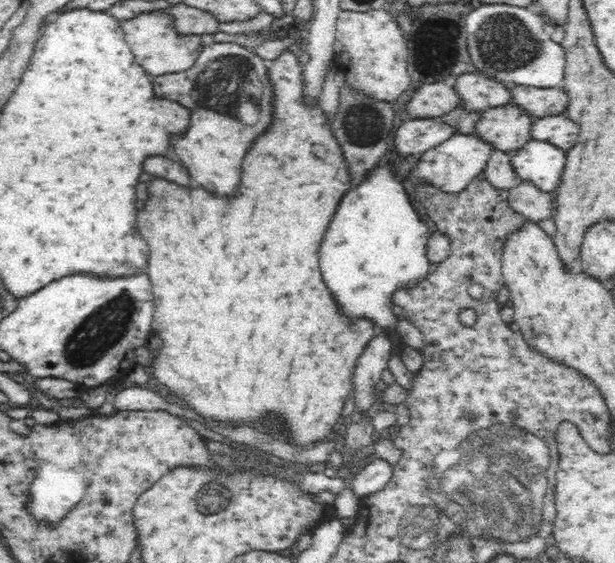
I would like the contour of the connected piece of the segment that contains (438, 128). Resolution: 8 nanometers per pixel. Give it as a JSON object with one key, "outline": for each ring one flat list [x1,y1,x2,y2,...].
{"outline":[[442,117,408,120,396,132,396,154,422,155,456,133,456,127,444,123]]}

